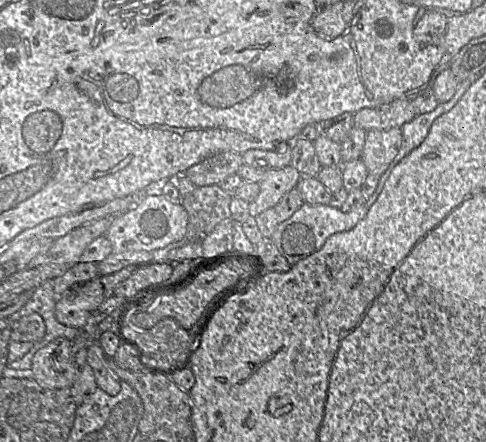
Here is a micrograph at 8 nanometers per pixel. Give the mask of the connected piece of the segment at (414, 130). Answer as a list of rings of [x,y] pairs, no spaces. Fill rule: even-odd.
[[[451,98],[441,103],[431,112],[416,115],[411,121],[405,123],[401,127],[402,143],[400,149],[388,168],[394,168],[403,158],[417,148],[427,137],[435,119],[451,110],[455,104]]]

